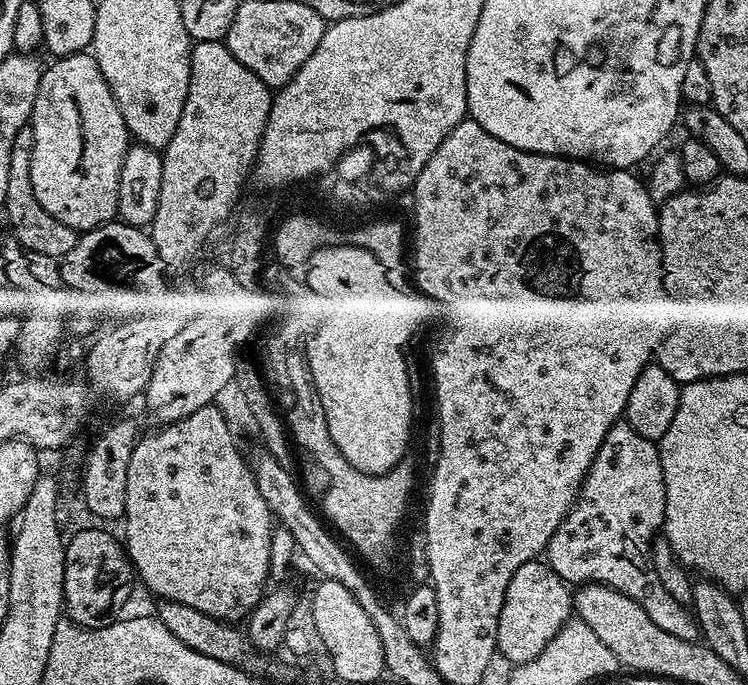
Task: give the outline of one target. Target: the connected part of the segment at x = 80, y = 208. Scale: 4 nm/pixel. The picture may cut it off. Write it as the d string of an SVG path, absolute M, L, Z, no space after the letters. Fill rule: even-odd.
M79 52L53 59L45 67L38 94L34 98L34 110L30 127L34 130L34 146L30 162L30 182L34 182L34 195L38 202L66 226L77 230L97 228L116 216L118 206L118 174L122 174L122 162L128 153L130 137L128 127L118 110L118 102L98 70L98 62L88 52Z

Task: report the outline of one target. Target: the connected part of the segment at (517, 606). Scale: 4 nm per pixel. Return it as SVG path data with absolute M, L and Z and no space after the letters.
M534 559L518 566L514 578L510 578L510 586L502 602L496 646L499 655L504 655L512 666L538 658L538 654L546 650L554 634L562 630L574 612L573 589L564 585L563 578L550 565L540 563L539 559Z

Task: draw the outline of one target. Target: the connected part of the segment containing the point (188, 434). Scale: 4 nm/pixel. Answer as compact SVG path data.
M215 403L202 406L202 410L194 410L181 420L175 420L173 424L166 424L155 429L149 436L141 435L133 448L130 456L130 464L127 467L125 510L122 515L124 522L124 536L122 543L132 560L135 575L156 595L160 600L173 600L182 602L182 606L194 606L194 610L202 610L202 614L210 614L214 618L225 622L240 622L251 613L259 604L260 599L266 595L264 583L270 580L270 548L272 531L274 529L274 517L256 485L256 473L244 461L242 453L236 449L236 440L233 429L228 427L226 418L216 408Z

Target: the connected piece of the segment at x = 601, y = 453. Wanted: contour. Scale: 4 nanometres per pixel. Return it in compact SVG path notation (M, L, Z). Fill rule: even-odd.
M618 422L608 431L602 446L598 446L598 454L594 454L594 462L586 474L584 484L580 487L580 495L568 512L567 518L554 530L554 538L550 538L548 548L576 548L572 560L578 571L588 582L605 584L638 602L646 614L654 622L654 626L662 626L662 630L670 630L674 638L700 640L700 626L696 617L685 605L679 604L662 586L658 574L654 570L652 561L652 541L657 539L658 533L664 526L666 514L666 486L662 474L660 449L655 443L632 429L628 423Z

